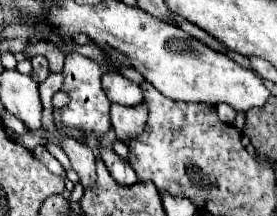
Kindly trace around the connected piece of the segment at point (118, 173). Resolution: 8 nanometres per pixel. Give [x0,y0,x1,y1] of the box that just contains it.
[102,150,138,186]

